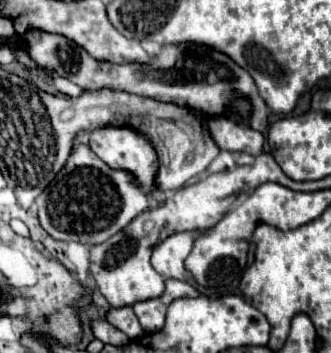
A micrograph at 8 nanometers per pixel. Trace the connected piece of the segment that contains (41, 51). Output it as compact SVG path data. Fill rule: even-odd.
M27 30L23 34L23 46L29 50L29 56L47 70L55 70L59 76L75 82L83 90L123 90L137 96L147 96L159 102L173 102L179 106L187 106L199 110L205 116L225 114L229 100L235 96L247 96L253 102L253 114L249 119L249 127L264 132L267 129L267 106L259 96L253 78L247 70L237 66L229 56L197 44L181 44L181 46L165 46L159 56L155 56L149 64L111 64L99 62L91 58L81 46L73 40L67 40L61 34L51 34L43 30Z

